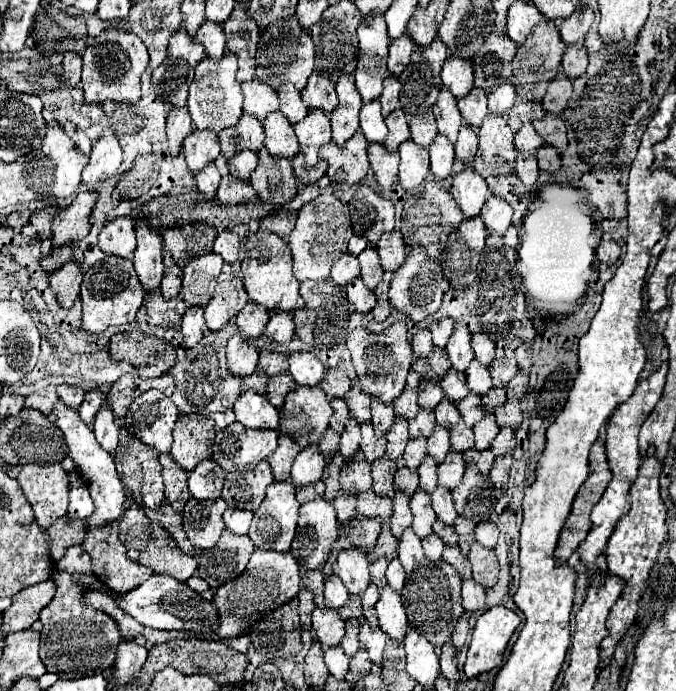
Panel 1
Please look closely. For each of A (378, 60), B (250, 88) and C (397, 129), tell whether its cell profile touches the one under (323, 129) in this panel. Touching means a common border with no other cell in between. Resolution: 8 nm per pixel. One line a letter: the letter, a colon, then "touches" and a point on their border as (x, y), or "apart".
A: apart
B: apart
C: apart

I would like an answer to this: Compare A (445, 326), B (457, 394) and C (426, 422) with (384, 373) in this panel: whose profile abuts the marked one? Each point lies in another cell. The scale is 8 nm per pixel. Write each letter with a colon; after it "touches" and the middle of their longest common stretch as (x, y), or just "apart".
A: apart
B: apart
C: apart

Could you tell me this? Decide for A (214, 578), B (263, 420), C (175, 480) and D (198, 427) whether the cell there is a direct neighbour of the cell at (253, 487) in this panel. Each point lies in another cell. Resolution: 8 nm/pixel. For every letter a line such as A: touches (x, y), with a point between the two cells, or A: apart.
A: apart
B: apart
C: apart
D: apart

